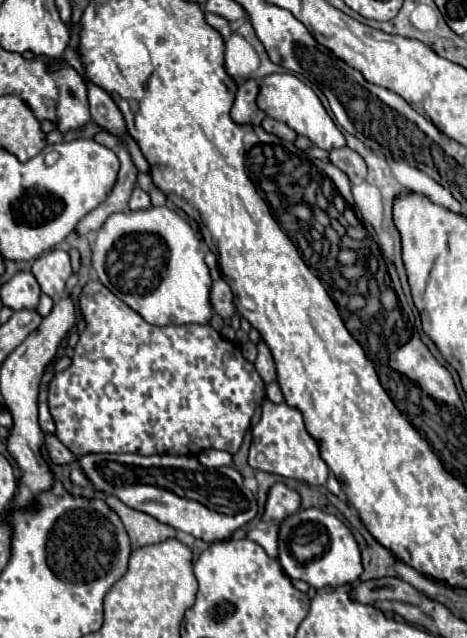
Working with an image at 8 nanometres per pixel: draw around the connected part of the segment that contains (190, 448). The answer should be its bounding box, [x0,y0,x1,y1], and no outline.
[48,280,264,454]

